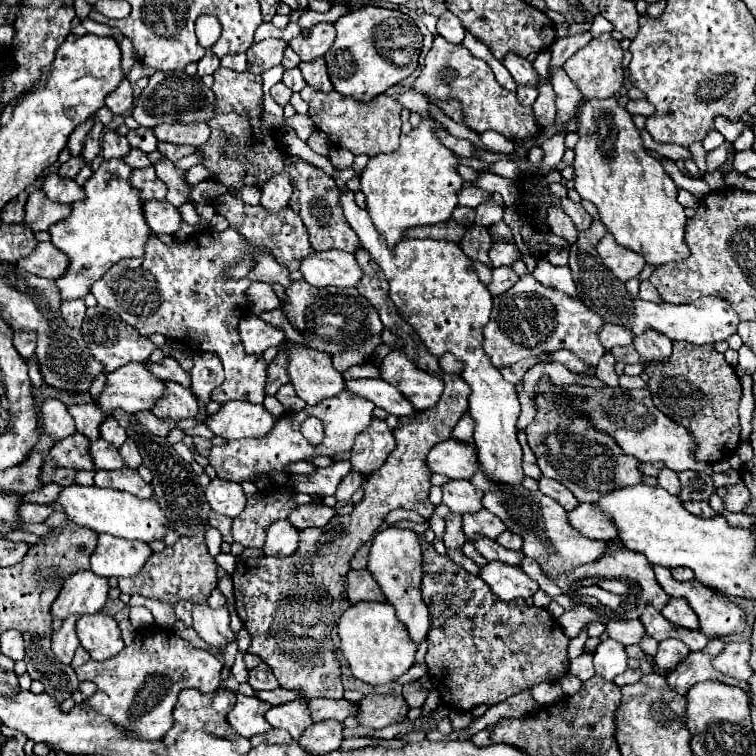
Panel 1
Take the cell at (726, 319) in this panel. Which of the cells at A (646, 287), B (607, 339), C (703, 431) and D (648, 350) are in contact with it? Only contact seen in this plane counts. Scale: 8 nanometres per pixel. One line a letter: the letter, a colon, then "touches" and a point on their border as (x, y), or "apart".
A: touches (650, 301)
B: touches (630, 330)
C: touches (693, 343)
D: touches (655, 331)

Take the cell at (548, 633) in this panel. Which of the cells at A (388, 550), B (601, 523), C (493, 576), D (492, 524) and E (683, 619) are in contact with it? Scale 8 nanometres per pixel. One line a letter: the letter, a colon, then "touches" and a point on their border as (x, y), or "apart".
A: touches (420, 586)
B: apart
C: touches (495, 593)
D: apart
E: apart

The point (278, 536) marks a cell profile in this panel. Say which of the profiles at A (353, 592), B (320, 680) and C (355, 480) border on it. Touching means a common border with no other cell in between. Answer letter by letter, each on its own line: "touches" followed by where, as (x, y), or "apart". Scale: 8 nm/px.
A: apart
B: touches (286, 555)
C: apart

